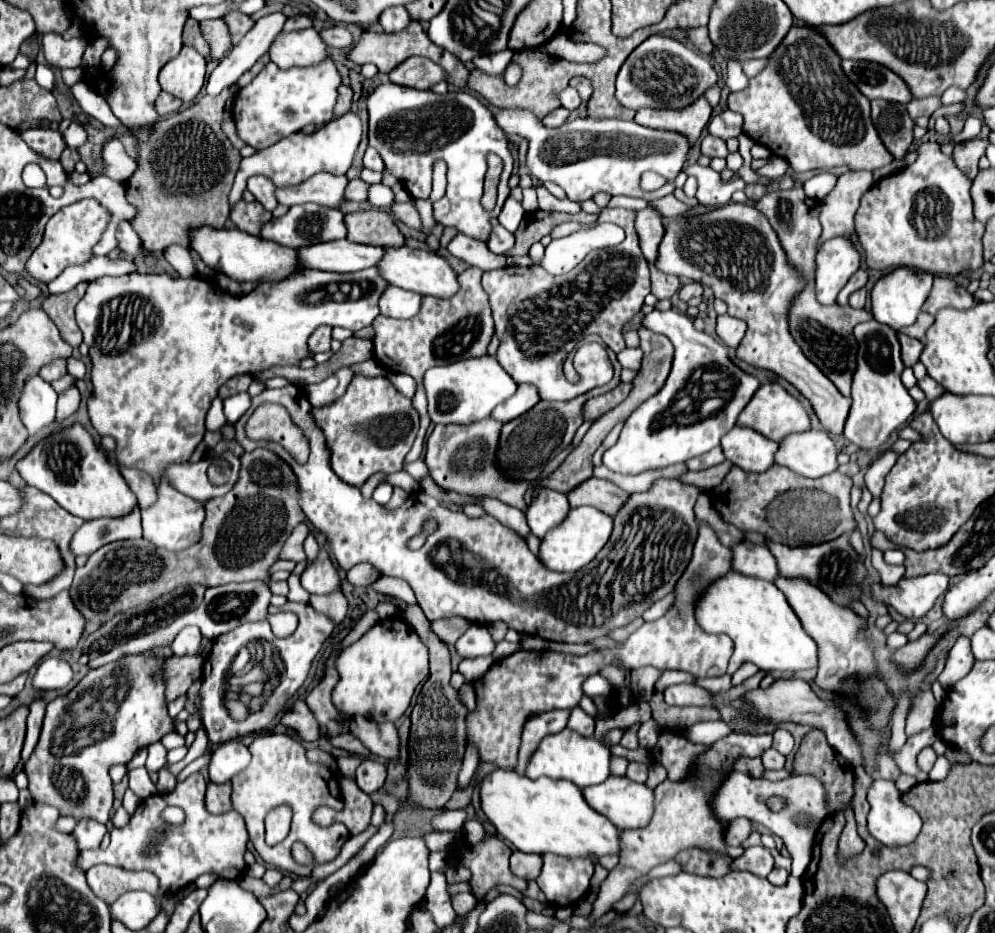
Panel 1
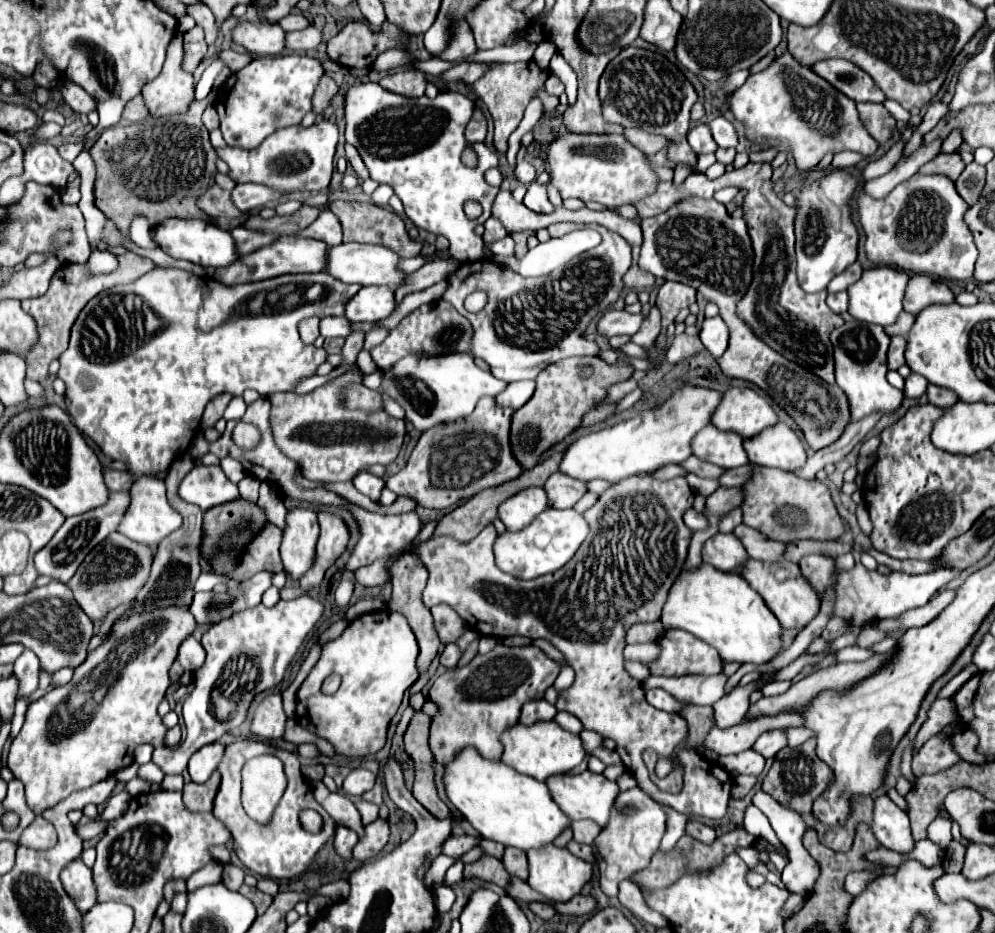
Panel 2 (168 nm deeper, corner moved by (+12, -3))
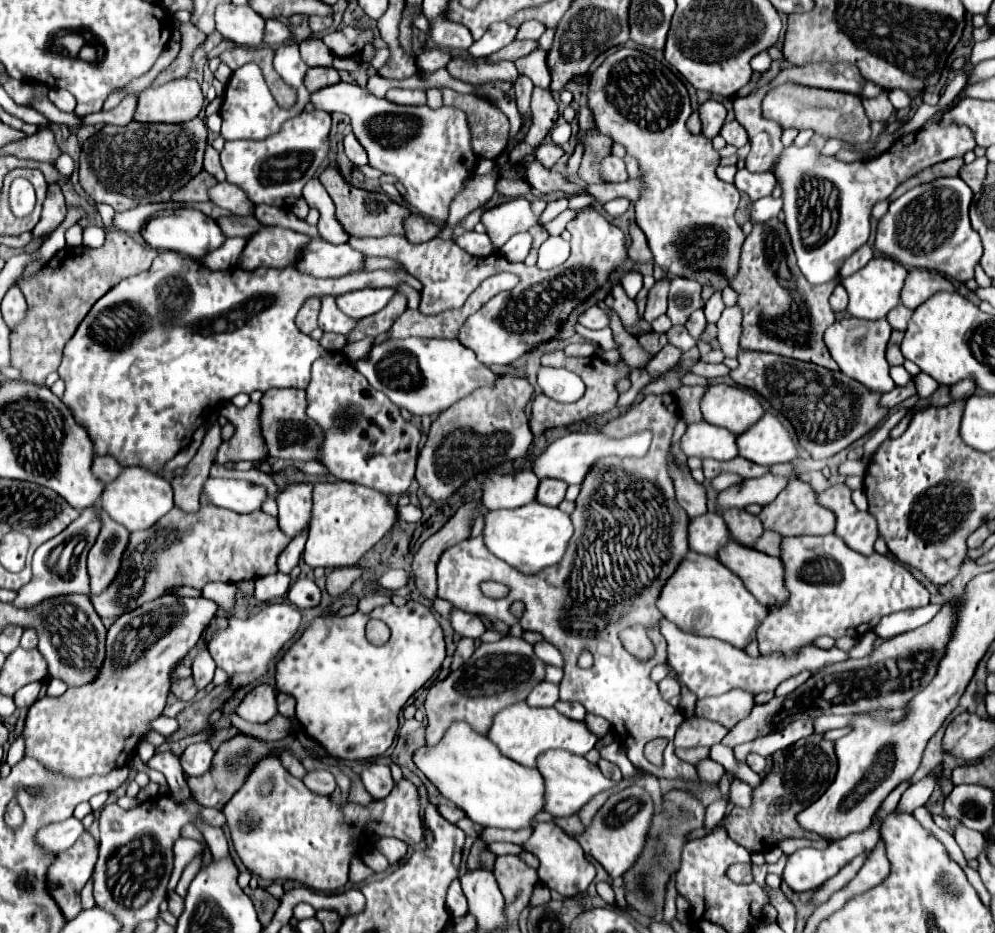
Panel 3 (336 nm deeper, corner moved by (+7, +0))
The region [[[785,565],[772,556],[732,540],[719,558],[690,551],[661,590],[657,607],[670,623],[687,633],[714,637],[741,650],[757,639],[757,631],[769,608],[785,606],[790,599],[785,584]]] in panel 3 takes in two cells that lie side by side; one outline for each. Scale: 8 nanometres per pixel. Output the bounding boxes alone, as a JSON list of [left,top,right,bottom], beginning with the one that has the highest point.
[[718,540,790,608],[656,551,769,650]]

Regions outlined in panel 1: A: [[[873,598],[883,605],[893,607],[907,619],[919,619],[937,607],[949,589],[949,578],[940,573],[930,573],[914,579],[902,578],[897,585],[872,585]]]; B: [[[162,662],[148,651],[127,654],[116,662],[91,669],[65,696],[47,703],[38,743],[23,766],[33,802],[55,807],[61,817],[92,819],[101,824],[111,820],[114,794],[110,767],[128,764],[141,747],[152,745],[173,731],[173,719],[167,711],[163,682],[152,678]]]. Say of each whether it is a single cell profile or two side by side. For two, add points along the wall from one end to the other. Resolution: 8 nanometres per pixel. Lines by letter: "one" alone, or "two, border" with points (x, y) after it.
A: one
B: one

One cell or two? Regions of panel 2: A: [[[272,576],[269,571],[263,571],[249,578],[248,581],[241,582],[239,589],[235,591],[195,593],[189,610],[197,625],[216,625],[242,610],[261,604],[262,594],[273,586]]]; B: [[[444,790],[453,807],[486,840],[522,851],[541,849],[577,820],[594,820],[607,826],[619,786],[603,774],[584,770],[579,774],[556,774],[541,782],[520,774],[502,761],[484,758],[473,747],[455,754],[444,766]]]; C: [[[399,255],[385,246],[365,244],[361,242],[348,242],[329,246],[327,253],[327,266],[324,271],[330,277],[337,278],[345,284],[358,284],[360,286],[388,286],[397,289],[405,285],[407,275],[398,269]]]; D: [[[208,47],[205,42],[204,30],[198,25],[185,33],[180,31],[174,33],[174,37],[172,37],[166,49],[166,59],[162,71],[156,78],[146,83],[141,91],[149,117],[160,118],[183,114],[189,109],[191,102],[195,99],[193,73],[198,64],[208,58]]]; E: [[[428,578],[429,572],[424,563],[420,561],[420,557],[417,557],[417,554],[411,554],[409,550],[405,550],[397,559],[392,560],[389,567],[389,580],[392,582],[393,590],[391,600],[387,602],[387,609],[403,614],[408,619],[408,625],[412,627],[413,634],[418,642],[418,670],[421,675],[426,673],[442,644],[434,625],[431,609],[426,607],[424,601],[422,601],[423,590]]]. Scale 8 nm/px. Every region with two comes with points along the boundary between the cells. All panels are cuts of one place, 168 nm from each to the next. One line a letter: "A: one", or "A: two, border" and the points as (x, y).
A: one
B: two, border (545, 782), (551, 798), (570, 823)
C: one
D: two, border (183, 33), (181, 66), (192, 73)
E: one

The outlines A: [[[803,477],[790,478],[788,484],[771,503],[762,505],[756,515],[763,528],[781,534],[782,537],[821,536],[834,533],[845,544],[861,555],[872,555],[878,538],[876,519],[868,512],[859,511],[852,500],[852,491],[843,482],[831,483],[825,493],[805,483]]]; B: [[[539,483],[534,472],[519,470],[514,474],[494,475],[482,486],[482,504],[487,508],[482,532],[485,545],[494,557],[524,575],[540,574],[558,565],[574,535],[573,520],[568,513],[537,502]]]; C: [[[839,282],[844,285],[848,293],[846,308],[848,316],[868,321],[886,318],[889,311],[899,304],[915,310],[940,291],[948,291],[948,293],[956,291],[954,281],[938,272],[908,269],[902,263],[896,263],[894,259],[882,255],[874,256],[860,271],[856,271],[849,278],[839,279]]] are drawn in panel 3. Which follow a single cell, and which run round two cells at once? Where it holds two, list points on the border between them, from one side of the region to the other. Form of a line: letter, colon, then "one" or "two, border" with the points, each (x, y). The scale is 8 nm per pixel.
A: two, border (819, 490), (816, 493), (818, 502), (830, 508), (836, 517), (834, 531)
B: two, border (536, 502), (534, 501), (512, 509), (487, 511)
C: two, border (909, 269), (900, 290), (901, 303)

